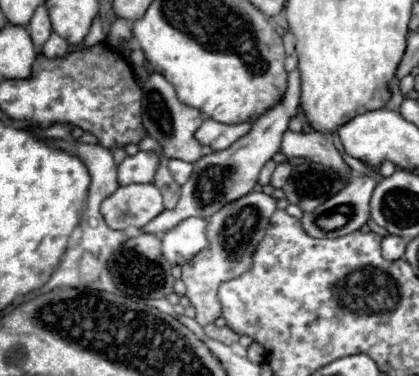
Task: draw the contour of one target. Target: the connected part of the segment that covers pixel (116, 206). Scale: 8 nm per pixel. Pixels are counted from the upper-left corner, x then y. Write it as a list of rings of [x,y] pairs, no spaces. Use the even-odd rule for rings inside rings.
[[[154,184],[120,186],[100,206],[104,220],[112,230],[126,230],[126,224],[142,228],[162,210],[162,194]]]

